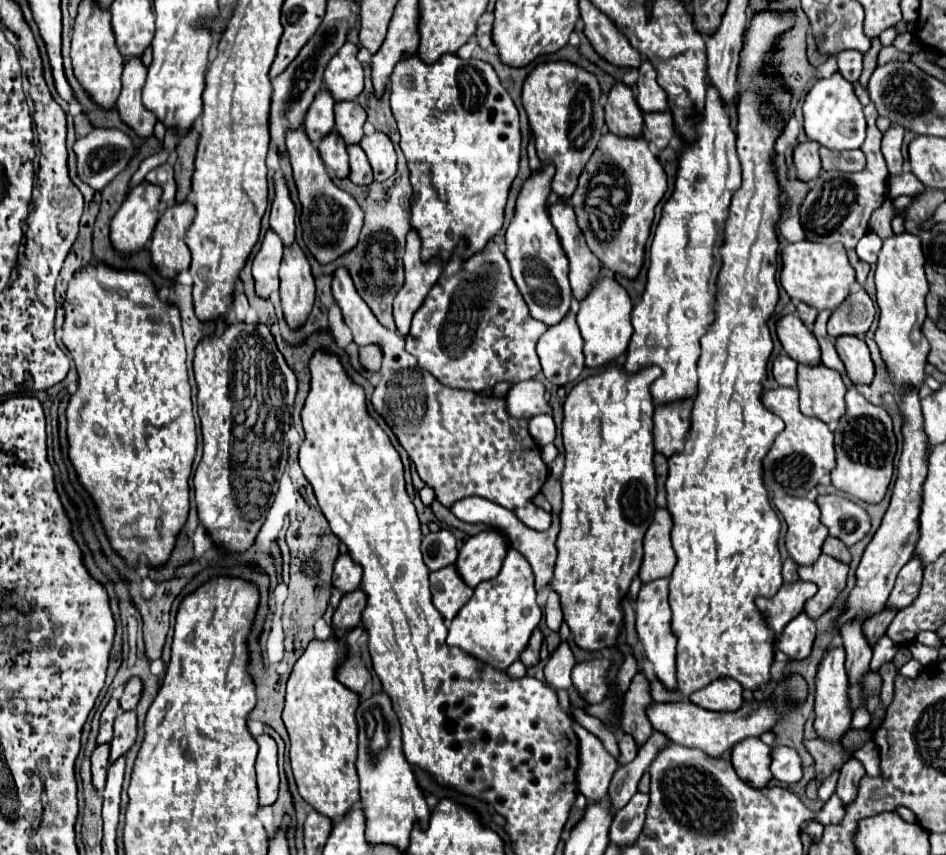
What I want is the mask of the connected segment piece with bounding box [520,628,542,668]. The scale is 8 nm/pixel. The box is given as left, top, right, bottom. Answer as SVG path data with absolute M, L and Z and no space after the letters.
M536 628L536 630L532 632L532 638L530 638L524 654L520 656L522 664L528 666L528 668L534 666L534 664L538 664L538 660L540 660L540 648L542 648L542 632Z

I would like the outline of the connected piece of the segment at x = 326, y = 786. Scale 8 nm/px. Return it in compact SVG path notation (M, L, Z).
M334 636L328 640L312 640L290 674L282 714L292 742L290 760L298 792L316 812L332 822L344 818L344 814L360 800L354 764L358 750L358 726L354 714L360 698L336 680L336 668L344 660L344 652L346 646Z

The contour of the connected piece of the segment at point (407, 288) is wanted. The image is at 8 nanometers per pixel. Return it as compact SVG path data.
M414 230L406 236L406 254L404 254L404 272L406 280L402 290L394 298L394 322L402 336L410 332L410 320L414 312L422 306L430 288L438 282L444 264L436 258L428 264L420 260L420 238Z

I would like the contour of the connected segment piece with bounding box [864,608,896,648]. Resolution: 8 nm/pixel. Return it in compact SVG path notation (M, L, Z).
M884 608L880 614L872 616L868 622L864 622L864 636L868 638L868 644L870 644L872 648L874 648L874 644L886 634L886 628L888 628L888 624L892 622L894 614L896 614L896 612Z

